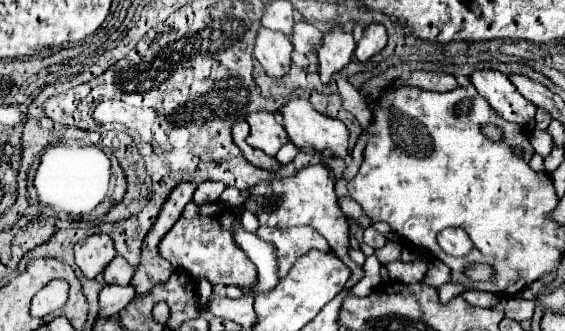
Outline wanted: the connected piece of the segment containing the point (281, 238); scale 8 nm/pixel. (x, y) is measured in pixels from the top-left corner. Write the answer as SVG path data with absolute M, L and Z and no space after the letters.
M310 226L258 227L256 235L276 247L280 279L290 271L294 261L302 257L306 251L310 249L328 251L330 249L328 241Z

